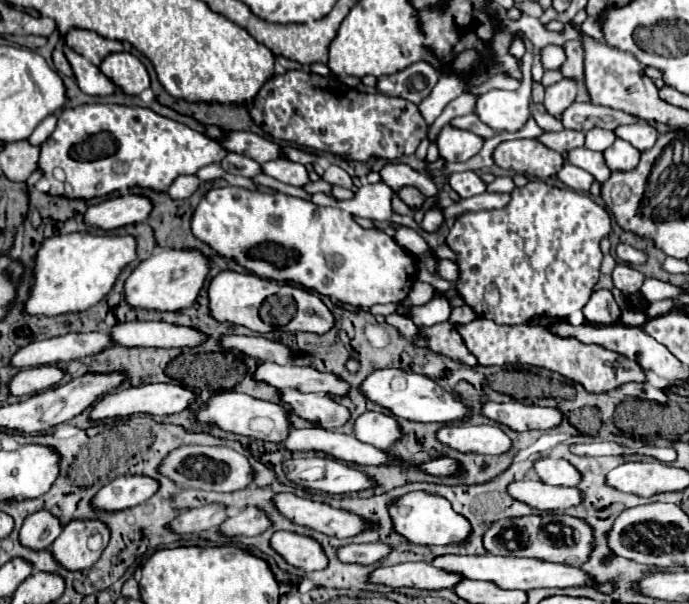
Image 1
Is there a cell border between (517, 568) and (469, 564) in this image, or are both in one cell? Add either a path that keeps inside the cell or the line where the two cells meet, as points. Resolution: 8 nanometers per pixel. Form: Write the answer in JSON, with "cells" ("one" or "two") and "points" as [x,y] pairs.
{"cells":"one","points":[[493,572]]}

